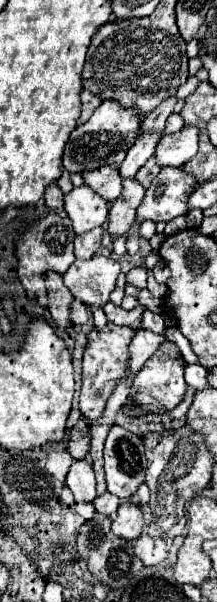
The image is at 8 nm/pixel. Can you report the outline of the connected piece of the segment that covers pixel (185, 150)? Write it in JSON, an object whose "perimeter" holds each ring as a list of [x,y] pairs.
{"perimeter":[[[183,127],[175,135],[163,135],[153,157],[159,167],[181,167],[197,153],[197,129]]]}

